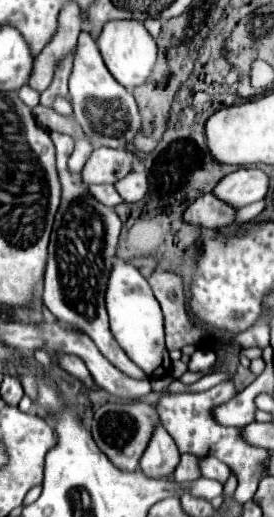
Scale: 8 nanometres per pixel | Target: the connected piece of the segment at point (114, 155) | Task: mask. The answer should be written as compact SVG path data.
M95 148L87 158L81 178L89 184L115 184L127 172L131 172L133 154L115 148Z

